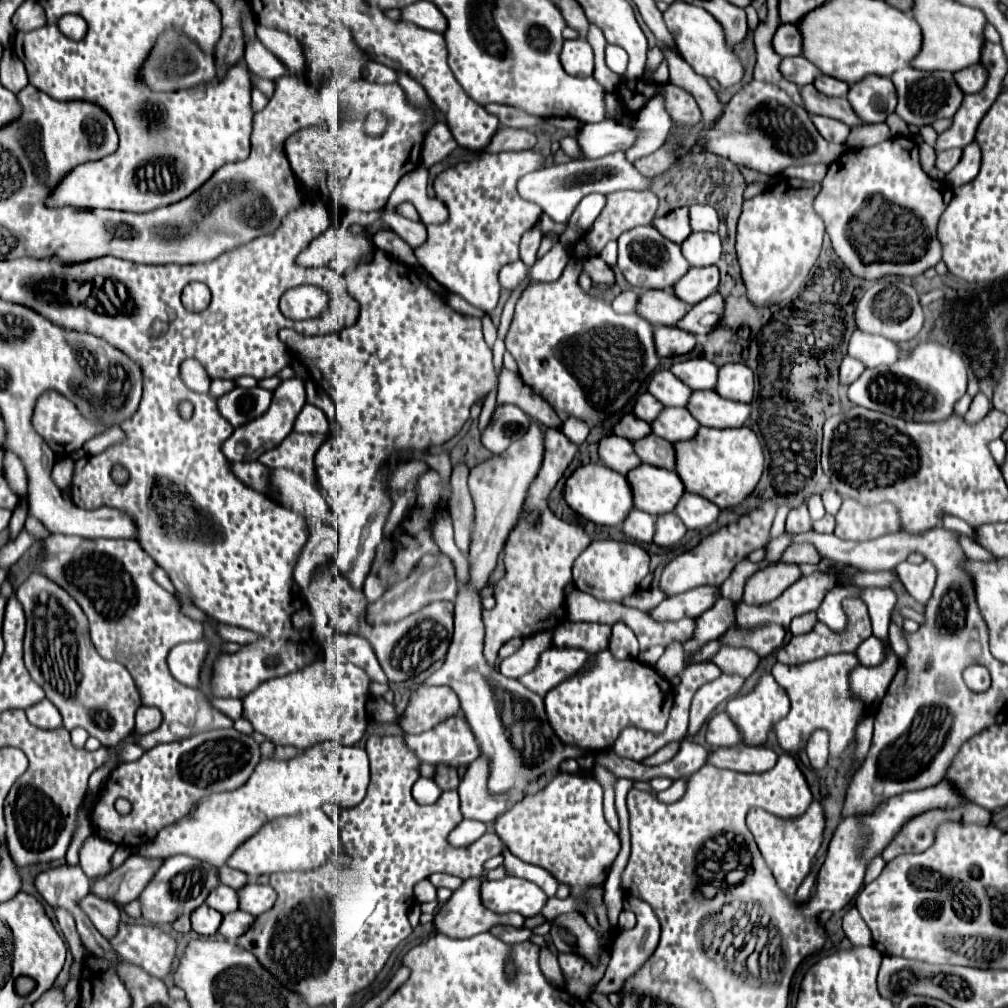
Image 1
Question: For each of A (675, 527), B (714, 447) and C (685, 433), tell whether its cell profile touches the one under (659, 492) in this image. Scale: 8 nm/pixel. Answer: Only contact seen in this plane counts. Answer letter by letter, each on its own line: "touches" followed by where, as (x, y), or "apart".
A: touches (664, 513)
B: touches (680, 479)
C: apart

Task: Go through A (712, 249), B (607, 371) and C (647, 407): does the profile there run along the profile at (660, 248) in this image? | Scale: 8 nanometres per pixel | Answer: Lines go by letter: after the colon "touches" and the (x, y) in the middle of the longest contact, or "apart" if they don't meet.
A: touches (683, 256)
B: touches (657, 289)
C: apart

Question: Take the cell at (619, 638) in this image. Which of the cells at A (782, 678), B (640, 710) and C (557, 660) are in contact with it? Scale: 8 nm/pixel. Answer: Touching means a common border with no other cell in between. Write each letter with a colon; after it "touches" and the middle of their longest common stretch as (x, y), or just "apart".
A: apart
B: touches (620, 659)
C: apart

